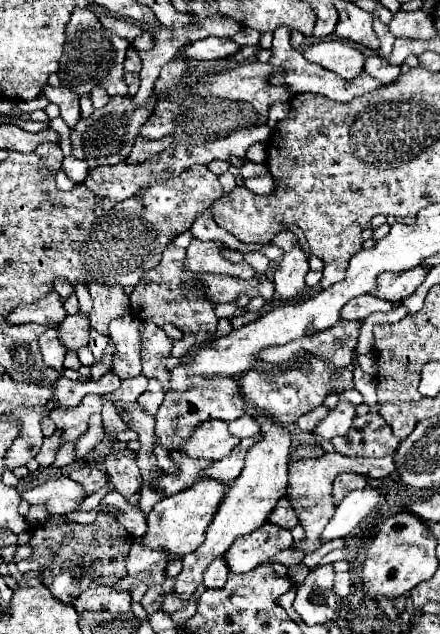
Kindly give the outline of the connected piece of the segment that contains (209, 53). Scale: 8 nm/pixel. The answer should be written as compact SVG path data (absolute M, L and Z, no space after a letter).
M206 37L202 41L194 41L186 45L184 55L188 59L198 59L198 61L210 61L210 59L226 59L234 55L240 49L232 39L220 39L220 37Z

